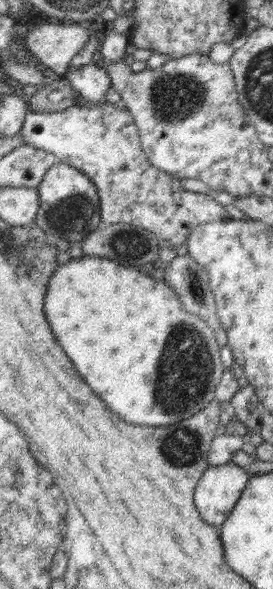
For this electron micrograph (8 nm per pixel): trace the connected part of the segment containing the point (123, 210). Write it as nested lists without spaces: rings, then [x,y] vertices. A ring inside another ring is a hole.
[[[77,101],[68,109],[55,112],[36,112],[28,109],[20,135],[24,144],[34,145],[36,149],[53,153],[60,162],[79,169],[90,178],[98,190],[102,223],[128,223],[147,229],[158,238],[162,248],[176,250],[185,243],[188,234],[197,225],[232,219],[224,219],[226,213],[222,204],[218,204],[210,195],[185,191],[180,179],[152,165],[144,153],[132,114],[126,109],[116,108],[110,102],[92,104]]]

